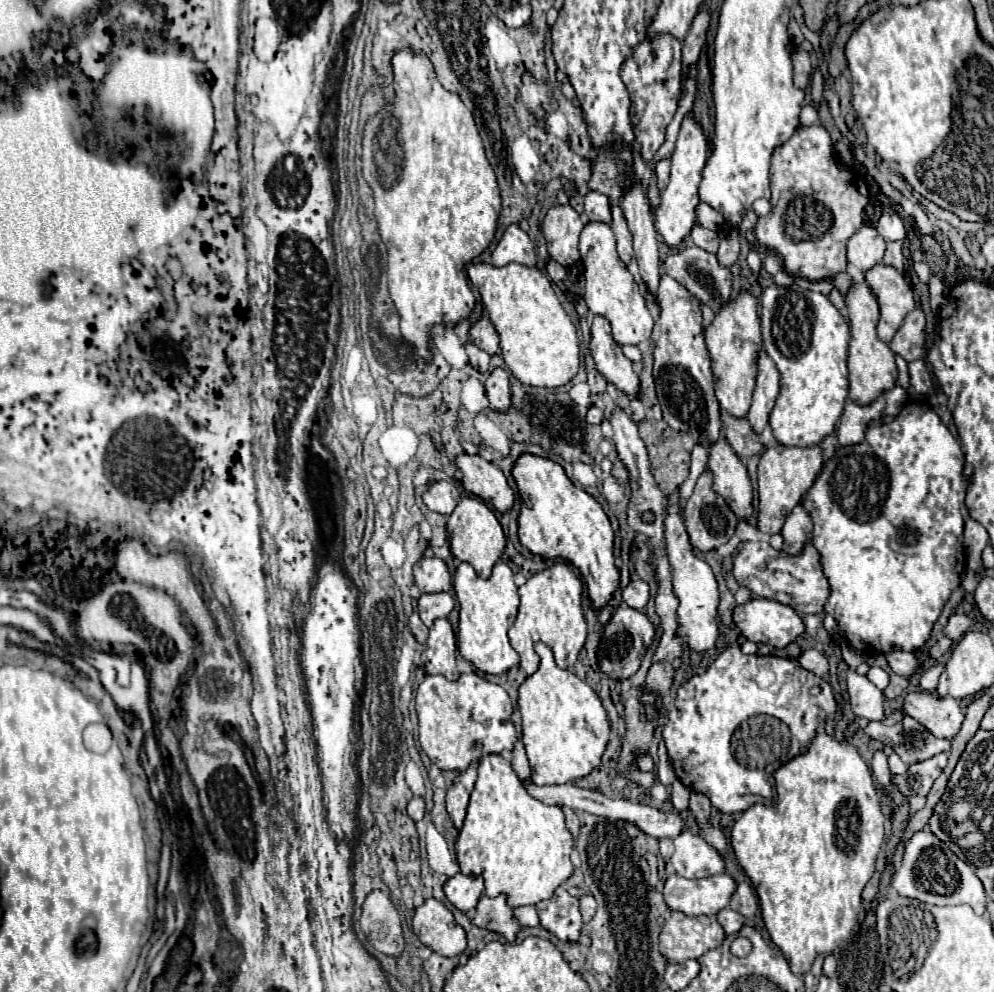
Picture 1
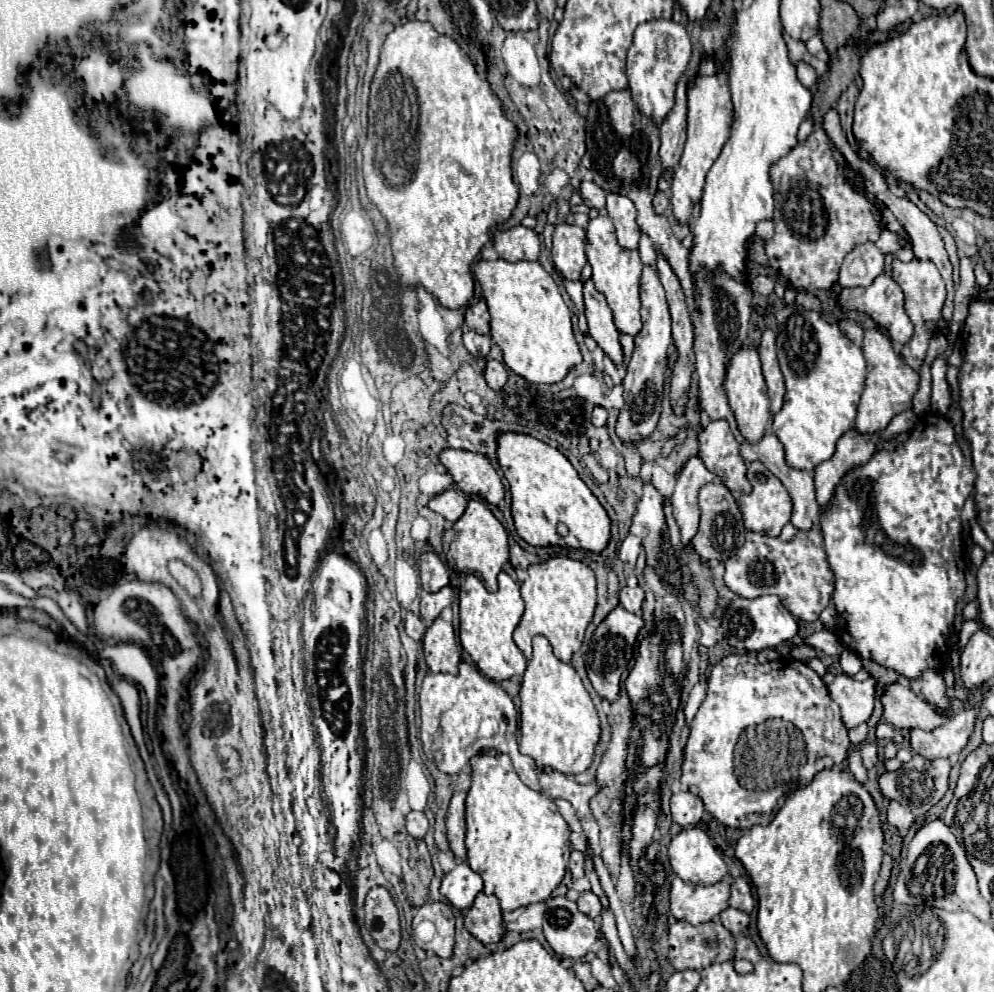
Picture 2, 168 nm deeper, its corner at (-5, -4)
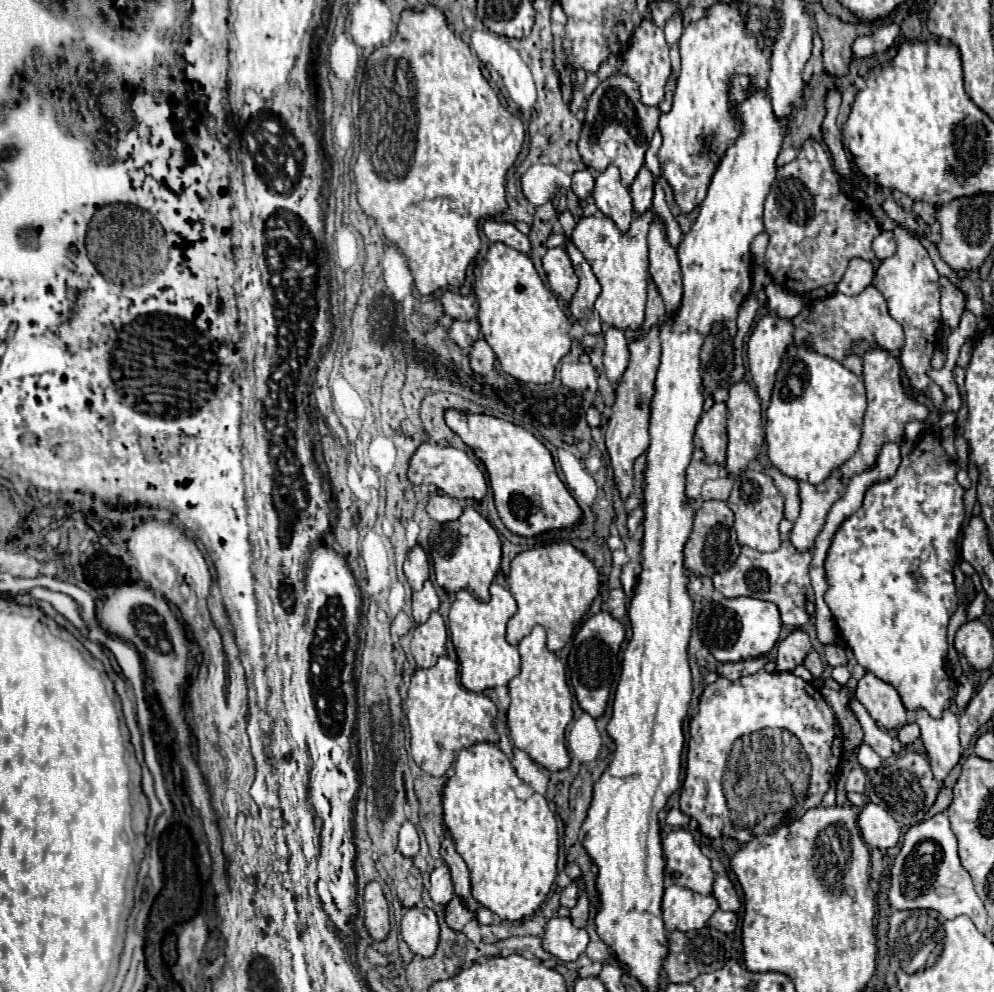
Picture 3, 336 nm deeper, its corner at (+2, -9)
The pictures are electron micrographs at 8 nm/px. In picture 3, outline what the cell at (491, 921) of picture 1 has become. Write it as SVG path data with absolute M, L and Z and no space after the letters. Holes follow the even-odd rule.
M454 897L448 905L446 905L446 923L454 929L454 931L462 931L464 925L468 921L472 921L472 911L460 901L460 897Z

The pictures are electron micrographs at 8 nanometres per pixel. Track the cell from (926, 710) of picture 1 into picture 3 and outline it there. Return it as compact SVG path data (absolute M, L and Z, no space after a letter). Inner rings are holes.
M866 673L856 687L858 701L866 707L878 727L894 731L910 723L910 715L904 709L900 693L886 681L872 673Z

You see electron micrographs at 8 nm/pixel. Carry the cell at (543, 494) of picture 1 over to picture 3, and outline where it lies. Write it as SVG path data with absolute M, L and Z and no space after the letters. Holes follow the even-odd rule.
M450 409L444 417L448 427L456 431L486 465L496 509L502 523L512 533L534 537L546 531L576 527L582 523L582 509L556 475L556 465L550 451L532 433L488 415L462 415Z

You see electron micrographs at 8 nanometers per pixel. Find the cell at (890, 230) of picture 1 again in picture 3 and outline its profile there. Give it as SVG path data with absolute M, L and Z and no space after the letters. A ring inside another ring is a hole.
M882 231L874 239L874 253L878 259L888 259L896 253L896 239L894 239L892 231Z

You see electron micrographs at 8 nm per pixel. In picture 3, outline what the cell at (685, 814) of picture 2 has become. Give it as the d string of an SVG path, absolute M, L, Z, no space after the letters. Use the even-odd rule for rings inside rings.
M670 809L668 811L668 817L666 817L666 823L672 825L672 827L686 827L690 821L688 815L684 815L680 809Z

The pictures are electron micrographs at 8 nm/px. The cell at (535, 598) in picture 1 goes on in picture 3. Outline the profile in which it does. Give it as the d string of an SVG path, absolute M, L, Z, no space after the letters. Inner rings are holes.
M552 543L548 547L530 549L512 559L510 593L518 603L518 613L508 621L508 643L518 645L532 627L542 625L548 633L548 649L558 653L574 635L574 627L586 615L598 595L598 571L592 561L568 543Z

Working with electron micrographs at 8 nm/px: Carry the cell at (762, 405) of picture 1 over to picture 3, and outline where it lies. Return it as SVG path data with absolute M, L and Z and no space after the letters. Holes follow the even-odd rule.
M762 317L748 341L748 365L760 401L766 405L772 395L774 377L786 347L792 343L794 327L780 317Z

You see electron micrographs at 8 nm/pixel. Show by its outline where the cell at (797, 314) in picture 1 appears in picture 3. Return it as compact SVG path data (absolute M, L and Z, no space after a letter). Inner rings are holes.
M804 341L802 345L792 343L782 357L772 401L766 411L766 441L768 441L770 463L778 471L782 471L784 475L796 481L808 481L808 483L824 481L836 467L840 467L846 459L850 459L852 453L858 449L864 409L866 409L866 389L860 375L852 373L844 363L832 357L818 355L812 349L810 341Z

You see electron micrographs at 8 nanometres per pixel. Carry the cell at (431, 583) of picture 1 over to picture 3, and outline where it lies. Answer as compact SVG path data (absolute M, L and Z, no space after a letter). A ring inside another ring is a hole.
M420 545L408 551L408 557L404 561L404 575L414 591L420 591L424 581L430 577L430 563Z

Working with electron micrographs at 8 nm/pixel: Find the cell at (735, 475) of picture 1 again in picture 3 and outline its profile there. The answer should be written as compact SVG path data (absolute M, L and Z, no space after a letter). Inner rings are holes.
M716 403L708 413L704 413L696 425L694 447L704 451L704 461L712 461L714 465L726 465L726 405Z

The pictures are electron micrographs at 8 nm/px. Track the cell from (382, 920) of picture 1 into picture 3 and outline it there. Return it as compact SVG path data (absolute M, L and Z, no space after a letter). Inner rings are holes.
M376 881L368 883L364 891L364 925L374 941L386 941L390 933L388 903L382 887Z

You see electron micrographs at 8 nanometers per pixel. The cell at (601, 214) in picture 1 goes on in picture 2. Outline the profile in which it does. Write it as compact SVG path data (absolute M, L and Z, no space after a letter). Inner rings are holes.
M583 180L581 182L579 196L583 198L583 202L589 208L597 208L597 210L603 210L605 208L605 190L599 184L591 182L591 180Z

